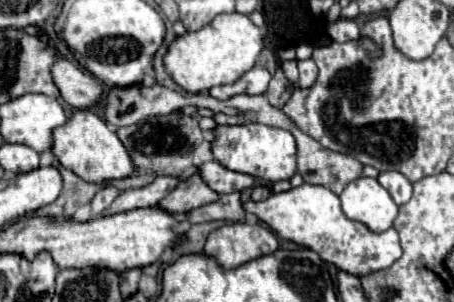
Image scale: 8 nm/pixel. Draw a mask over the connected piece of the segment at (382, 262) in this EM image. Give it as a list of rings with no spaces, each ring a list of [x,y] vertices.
[[[303,184],[299,188],[291,188],[289,192],[271,194],[263,202],[249,200],[243,206],[249,214],[255,214],[263,222],[267,222],[271,230],[281,238],[311,248],[321,256],[321,260],[331,262],[355,276],[365,276],[375,270],[389,268],[401,256],[399,234],[395,228],[389,228],[385,232],[371,232],[365,224],[349,220],[341,210],[339,196],[325,186]]]

